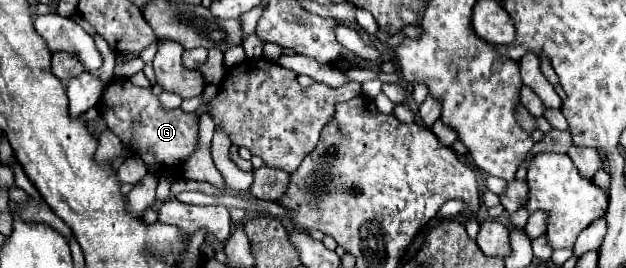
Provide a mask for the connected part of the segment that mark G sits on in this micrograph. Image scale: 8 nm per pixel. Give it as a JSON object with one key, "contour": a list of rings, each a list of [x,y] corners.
{"contour":[[[112,80],[104,96],[100,100],[102,118],[108,128],[130,146],[132,152],[142,154],[146,150],[154,152],[158,162],[168,168],[176,170],[184,164],[184,160],[194,152],[198,142],[198,120],[194,114],[186,114],[178,110],[162,110],[158,98],[152,94],[150,88],[138,88],[130,80]]]}

